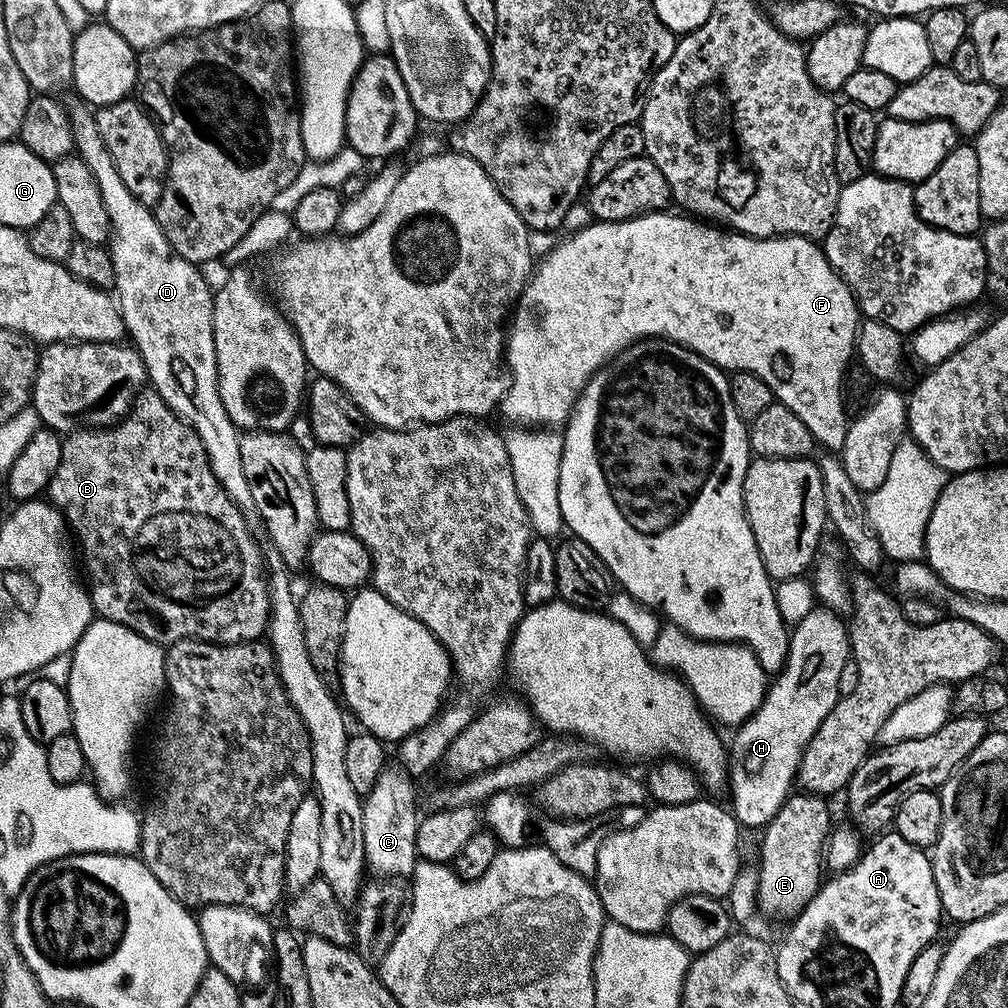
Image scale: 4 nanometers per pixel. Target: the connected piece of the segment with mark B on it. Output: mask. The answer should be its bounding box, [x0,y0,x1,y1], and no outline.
[46,390,270,646]

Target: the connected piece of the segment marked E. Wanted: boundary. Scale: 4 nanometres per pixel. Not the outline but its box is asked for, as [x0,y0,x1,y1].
[756,795,833,921]

